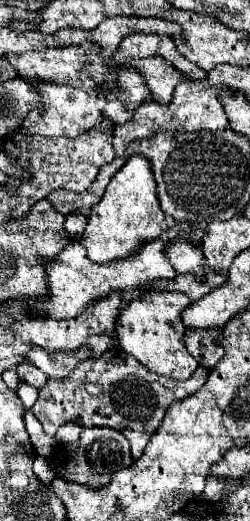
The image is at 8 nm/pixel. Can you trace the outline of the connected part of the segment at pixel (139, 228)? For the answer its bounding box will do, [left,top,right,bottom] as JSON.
[81,155,169,263]

